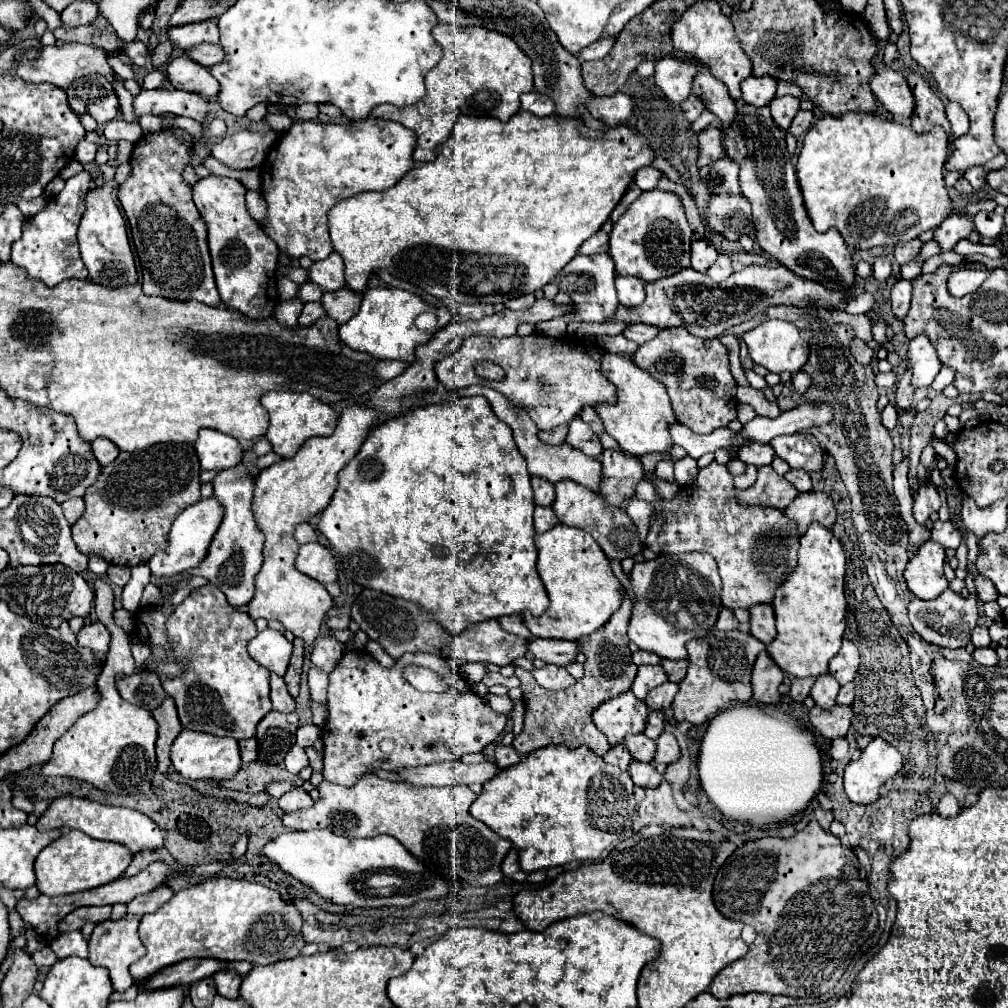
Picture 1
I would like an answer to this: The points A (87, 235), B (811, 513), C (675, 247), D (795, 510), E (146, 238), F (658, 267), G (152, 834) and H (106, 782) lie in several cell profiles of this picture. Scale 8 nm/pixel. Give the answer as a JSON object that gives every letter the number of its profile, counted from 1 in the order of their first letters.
{"A":1,"B":2,"C":3,"D":2,"E":4,"F":3,"G":5,"H":6}

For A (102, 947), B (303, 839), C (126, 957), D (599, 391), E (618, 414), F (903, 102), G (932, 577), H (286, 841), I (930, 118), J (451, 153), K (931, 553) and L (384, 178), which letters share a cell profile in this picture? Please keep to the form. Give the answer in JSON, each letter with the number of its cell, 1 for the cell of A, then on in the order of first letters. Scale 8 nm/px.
{"A":1,"B":2,"C":1,"D":3,"E":4,"F":5,"G":6,"H":2,"I":7,"J":8,"K":6,"L":9}

